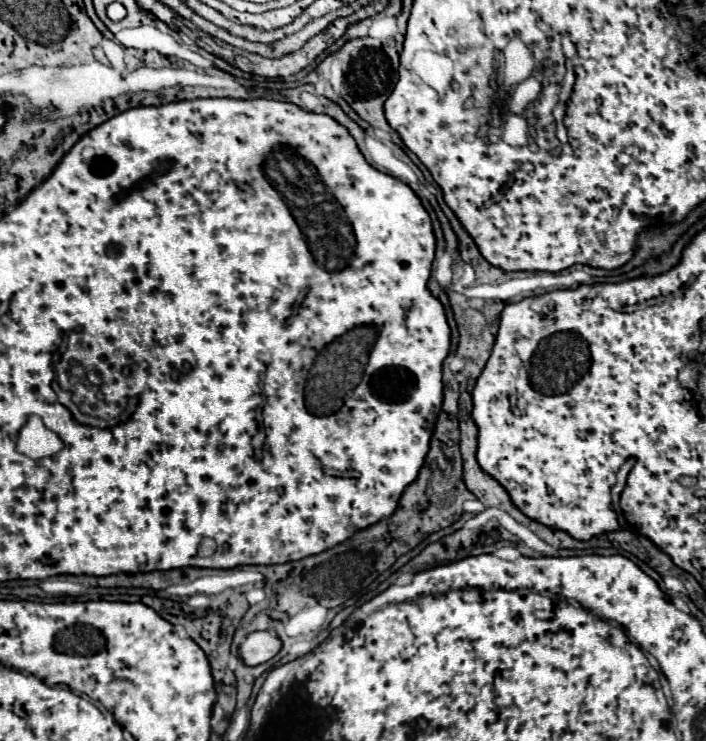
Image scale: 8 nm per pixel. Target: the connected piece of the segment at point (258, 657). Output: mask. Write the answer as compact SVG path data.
M254 631L240 645L240 655L246 665L270 661L282 649L282 641L272 631Z

